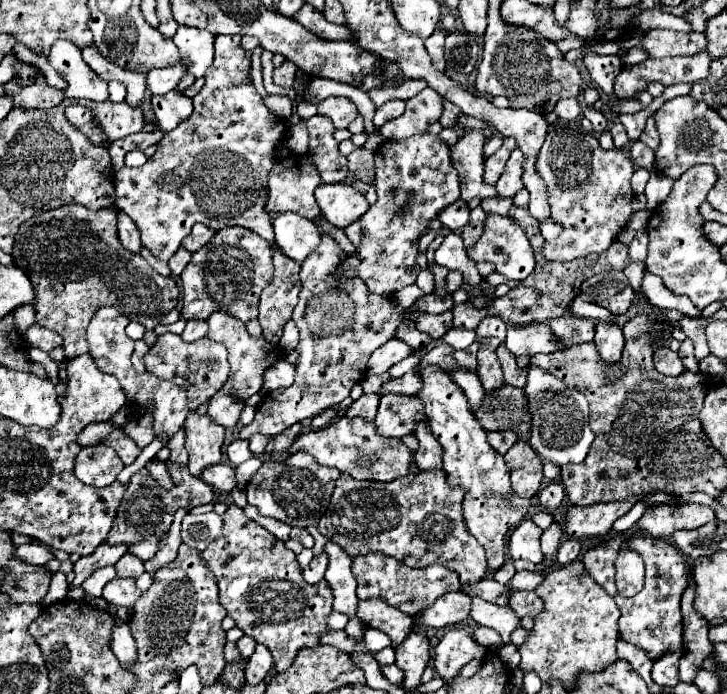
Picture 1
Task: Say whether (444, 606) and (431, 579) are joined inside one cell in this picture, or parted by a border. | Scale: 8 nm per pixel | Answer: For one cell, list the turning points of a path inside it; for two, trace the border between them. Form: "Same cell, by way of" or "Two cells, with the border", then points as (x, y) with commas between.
Two cells, with the border (414, 618), (419, 616), (420, 612), (429, 608), (430, 604), (435, 604), (439, 597), (462, 590)

